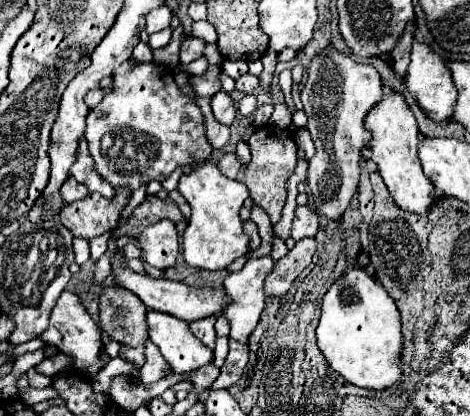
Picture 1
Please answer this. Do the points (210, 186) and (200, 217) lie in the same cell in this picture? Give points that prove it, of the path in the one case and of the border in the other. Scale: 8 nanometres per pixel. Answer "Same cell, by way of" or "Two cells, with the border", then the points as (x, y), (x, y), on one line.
Same cell, by way of (200, 216)

